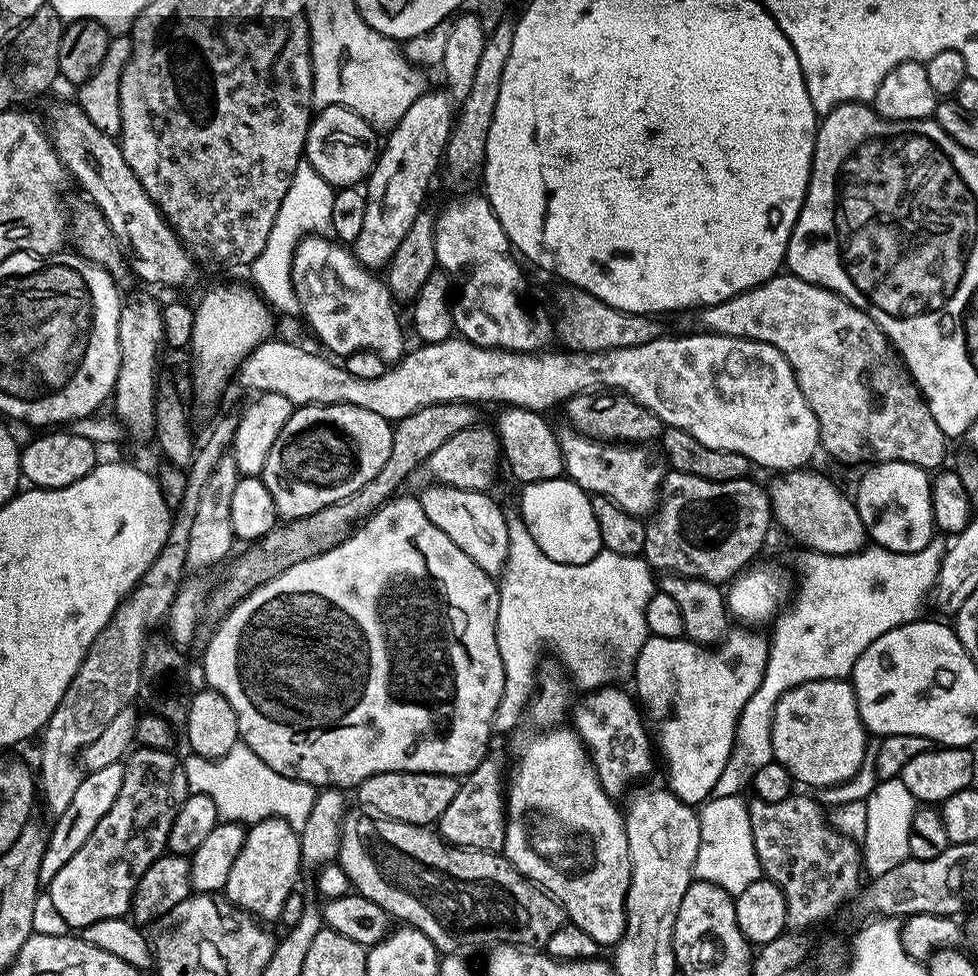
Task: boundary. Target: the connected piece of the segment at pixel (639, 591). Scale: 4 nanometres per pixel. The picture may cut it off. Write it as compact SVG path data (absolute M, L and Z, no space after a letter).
M509 519L508 557L498 580L500 601L496 623L498 654L502 654L506 686L502 688L502 702L498 702L498 710L494 712L493 729L497 733L508 732L519 722L520 716L522 720L538 687L536 659L539 658L544 644L552 644L555 640L556 652L564 663L563 671L571 677L574 684L576 679L577 689L580 687L580 690L595 690L616 681L631 681L636 671L638 654L650 635L646 626L646 606L658 591L657 581L652 581L652 576L654 577L653 569L649 568L643 555L627 556L602 550L597 556L590 558L590 562L554 562L554 558L546 558L546 554L538 550L538 542L530 538L530 530L526 530L523 520Z

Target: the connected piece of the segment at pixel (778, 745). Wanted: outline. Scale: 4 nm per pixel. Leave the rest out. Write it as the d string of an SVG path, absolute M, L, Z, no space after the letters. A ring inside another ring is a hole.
M847 679L815 680L796 686L782 696L776 704L772 722L772 755L775 763L786 766L797 785L809 784L812 788L832 788L835 784L844 784L860 772L864 764L864 755L869 755L869 733L858 714L858 702Z

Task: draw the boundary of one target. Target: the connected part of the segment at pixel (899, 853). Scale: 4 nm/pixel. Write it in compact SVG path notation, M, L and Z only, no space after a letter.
M880 780L872 788L872 793L864 800L866 806L866 832L862 839L862 868L869 877L875 878L886 874L886 870L894 870L903 860L909 859L910 822L914 818L918 802L910 790L906 790L906 782Z

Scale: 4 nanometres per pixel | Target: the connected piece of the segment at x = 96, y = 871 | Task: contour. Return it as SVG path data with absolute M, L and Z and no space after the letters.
M140 746L127 757L122 790L118 790L114 806L110 806L106 818L102 818L102 822L94 826L94 834L86 838L86 842L74 853L74 858L70 858L70 862L66 862L66 866L62 866L62 870L58 870L58 874L54 874L54 878L46 885L50 902L54 902L56 910L62 914L69 929L92 930L104 919L127 917L142 874L150 870L150 866L157 858L165 855L170 838L170 826L190 795L186 770L181 757L179 755L176 757L174 753L172 750Z

